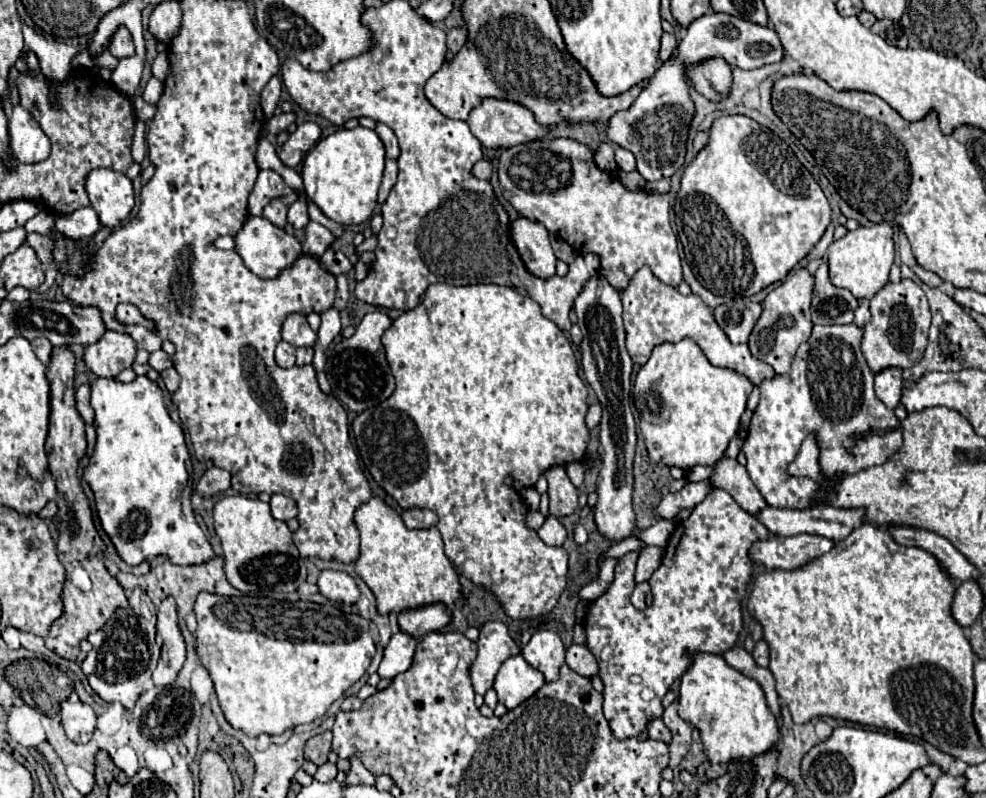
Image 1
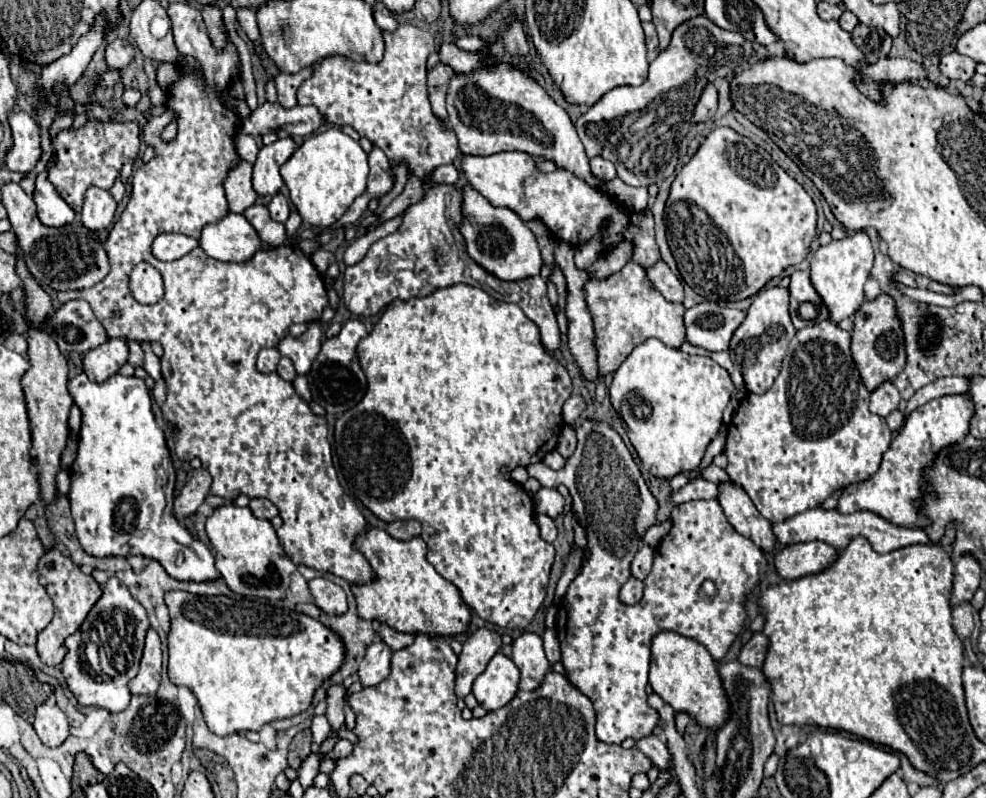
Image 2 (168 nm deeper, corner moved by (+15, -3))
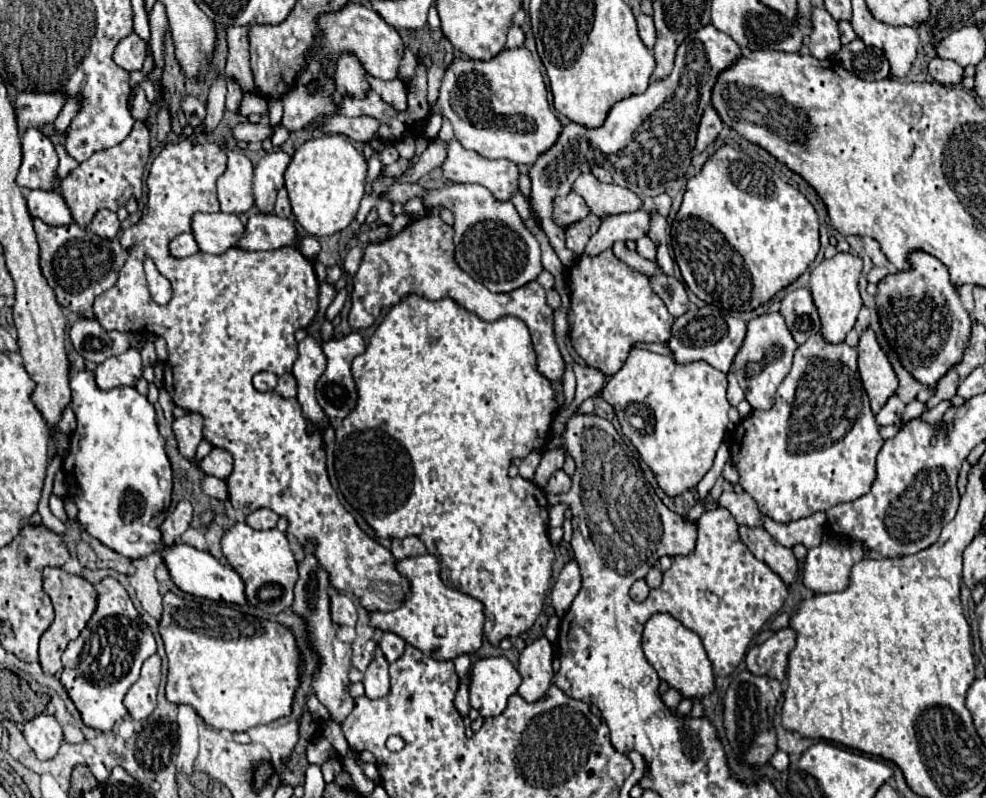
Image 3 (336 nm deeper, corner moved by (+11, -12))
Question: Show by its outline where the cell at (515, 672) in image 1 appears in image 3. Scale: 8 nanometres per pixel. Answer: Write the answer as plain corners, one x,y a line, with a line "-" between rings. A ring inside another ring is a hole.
505,656
479,658
471,664
469,680
469,704
479,710
483,718
499,716
507,698
517,692
521,676

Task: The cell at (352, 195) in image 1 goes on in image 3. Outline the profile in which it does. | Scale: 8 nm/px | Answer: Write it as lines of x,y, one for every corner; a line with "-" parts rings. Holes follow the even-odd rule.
325,134
303,142
287,166
285,188
289,192
295,220
311,236
329,236
349,226
355,218
367,178
367,160
339,134

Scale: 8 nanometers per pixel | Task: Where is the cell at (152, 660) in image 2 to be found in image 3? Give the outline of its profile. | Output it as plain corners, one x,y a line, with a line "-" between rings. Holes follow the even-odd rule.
153,654
141,666
139,680
125,696
125,708
133,720
147,718
157,706
157,686
161,680
161,658

